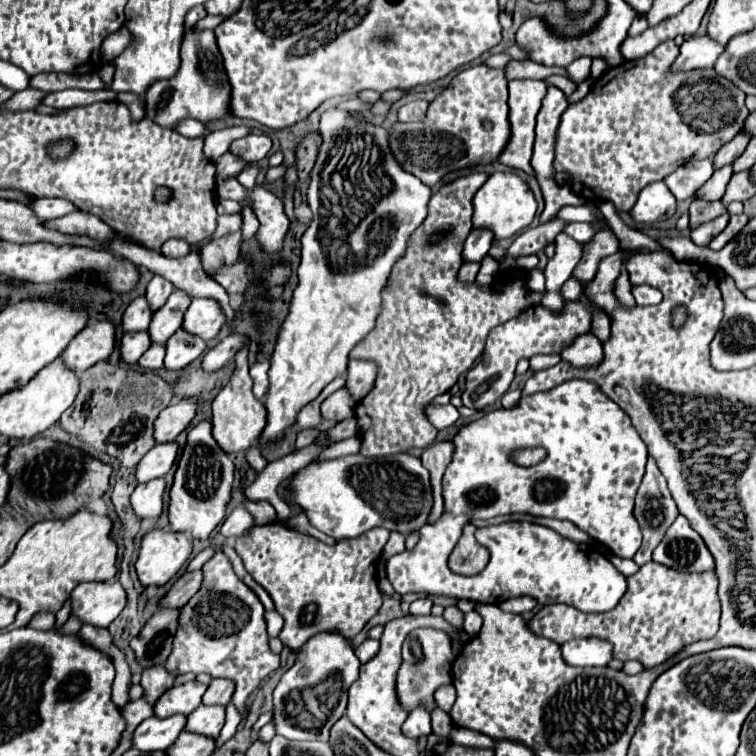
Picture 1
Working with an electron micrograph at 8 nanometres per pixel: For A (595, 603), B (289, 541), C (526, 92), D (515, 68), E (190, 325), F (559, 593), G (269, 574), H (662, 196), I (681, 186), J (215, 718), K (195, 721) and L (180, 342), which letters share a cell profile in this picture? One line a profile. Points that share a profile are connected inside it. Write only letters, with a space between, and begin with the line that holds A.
A F
B G
C
D
E
H
I
J K
L

